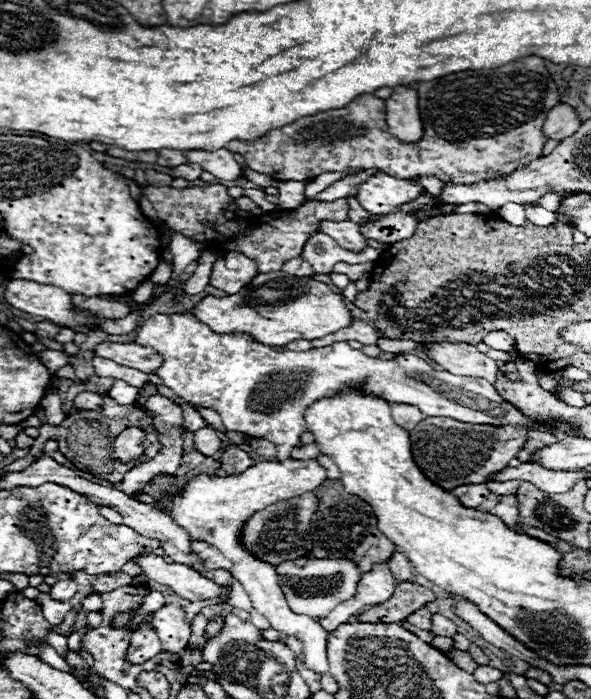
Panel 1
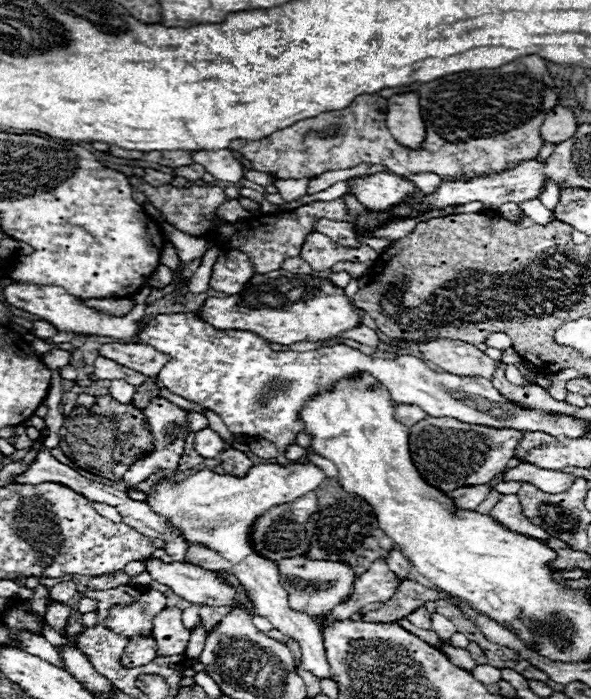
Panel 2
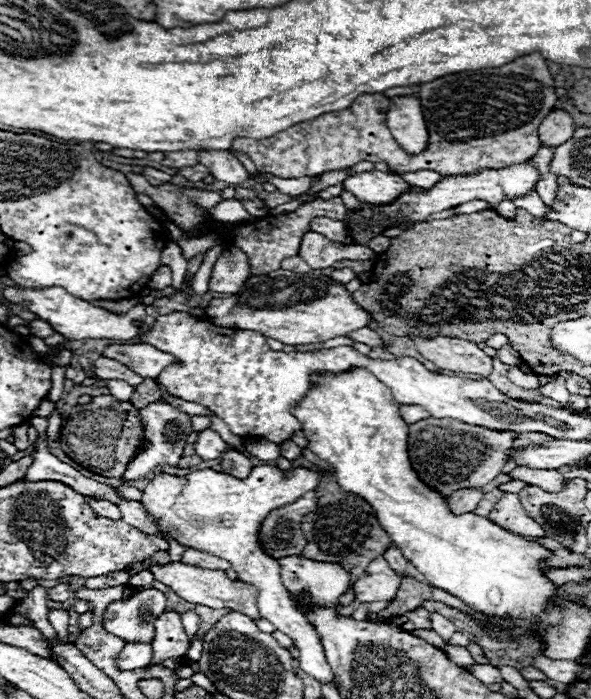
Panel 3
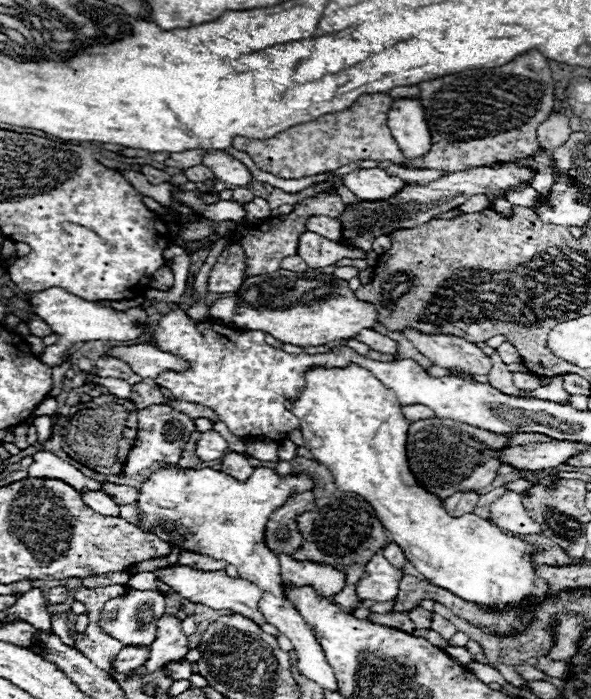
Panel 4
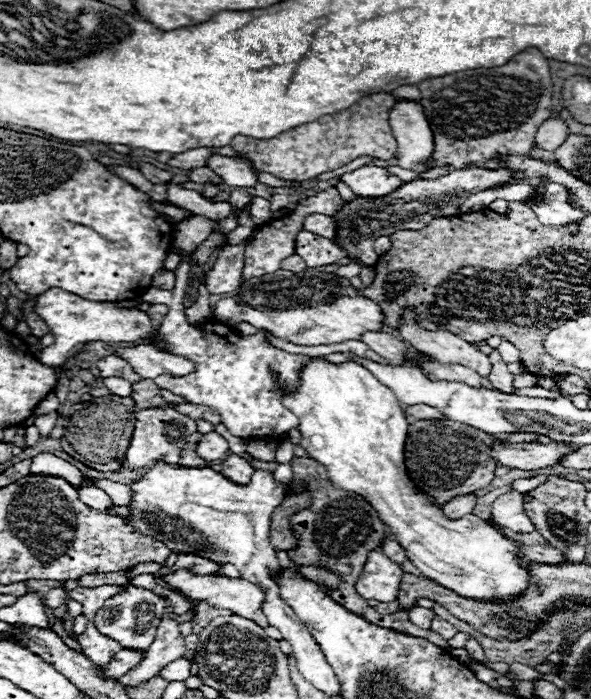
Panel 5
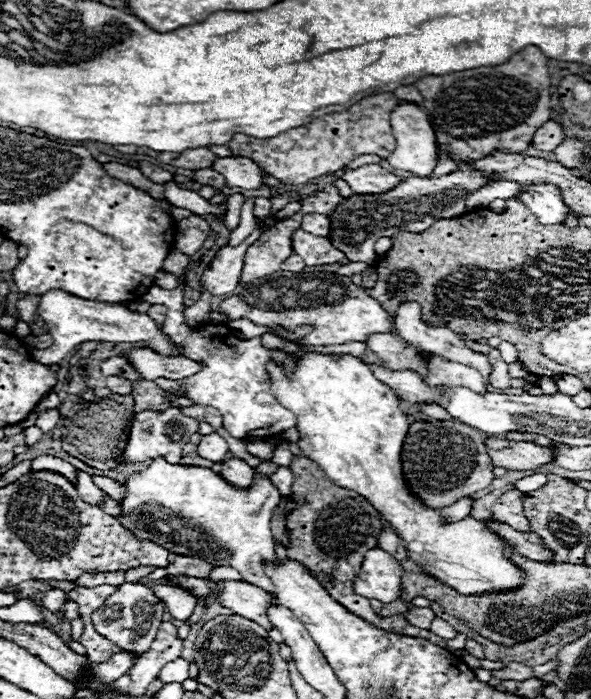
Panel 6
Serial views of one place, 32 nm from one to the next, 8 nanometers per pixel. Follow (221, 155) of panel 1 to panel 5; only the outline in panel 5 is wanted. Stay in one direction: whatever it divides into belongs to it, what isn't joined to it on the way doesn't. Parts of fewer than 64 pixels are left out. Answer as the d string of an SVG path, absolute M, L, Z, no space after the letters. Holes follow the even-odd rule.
M212 154L208 160L208 166L222 176L224 184L228 186L238 186L238 188L254 188L258 184L258 174L256 168L242 160L242 158L228 158L228 156L218 156Z

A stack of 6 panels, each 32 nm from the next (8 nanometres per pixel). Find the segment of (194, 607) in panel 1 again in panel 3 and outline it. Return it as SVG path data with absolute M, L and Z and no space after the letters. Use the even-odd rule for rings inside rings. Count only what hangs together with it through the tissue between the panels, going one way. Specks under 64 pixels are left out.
M190 610L183 614L182 616L182 625L185 632L191 637L197 630L199 625L199 617L196 614L195 610Z

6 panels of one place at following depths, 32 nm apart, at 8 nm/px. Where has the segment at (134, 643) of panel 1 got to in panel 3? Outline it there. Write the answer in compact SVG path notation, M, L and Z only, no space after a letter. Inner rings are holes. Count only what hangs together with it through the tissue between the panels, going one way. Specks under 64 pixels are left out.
M126 644L120 656L116 658L116 664L120 670L134 670L142 668L152 658L152 644Z

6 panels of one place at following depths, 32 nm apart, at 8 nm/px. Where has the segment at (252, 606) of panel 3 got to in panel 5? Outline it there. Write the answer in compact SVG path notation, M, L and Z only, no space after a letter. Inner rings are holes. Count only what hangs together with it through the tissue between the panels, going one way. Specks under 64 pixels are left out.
M178 570L174 574L166 574L164 580L168 582L168 586L174 586L176 590L182 590L188 598L192 598L194 602L208 602L210 606L216 606L216 608L228 608L232 610L234 614L240 614L252 622L256 622L258 626L268 626L268 620L262 612L262 604L264 604L264 592L246 582L246 580L232 580L232 578L214 578L214 576L194 576L186 570Z

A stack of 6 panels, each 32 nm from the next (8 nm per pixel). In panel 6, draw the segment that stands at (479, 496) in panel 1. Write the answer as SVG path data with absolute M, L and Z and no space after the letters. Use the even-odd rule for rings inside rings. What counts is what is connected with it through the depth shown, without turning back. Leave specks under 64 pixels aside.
M462 498L462 500L458 500L458 502L454 502L454 504L446 506L446 508L442 508L440 516L446 522L458 522L458 520L462 520L462 518L466 518L470 514L472 502L474 502L472 498Z

